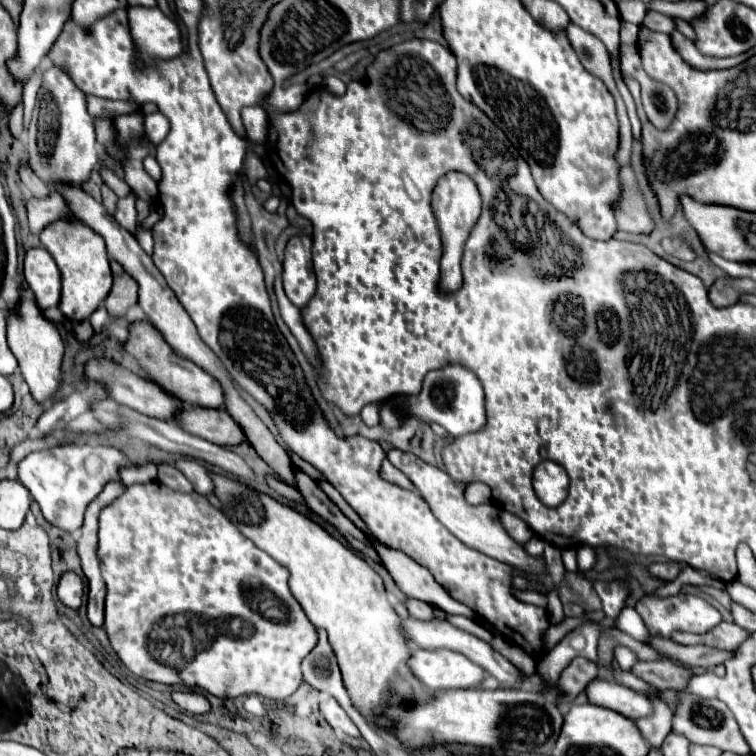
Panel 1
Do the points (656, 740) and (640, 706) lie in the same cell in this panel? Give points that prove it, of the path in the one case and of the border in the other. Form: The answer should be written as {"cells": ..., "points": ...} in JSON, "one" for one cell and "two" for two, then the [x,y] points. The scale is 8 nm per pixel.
{"cells":"two","points":[[636,722],[638,719],[641,719],[642,717],[649,717],[653,713],[653,703],[650,701],[650,697]]}

